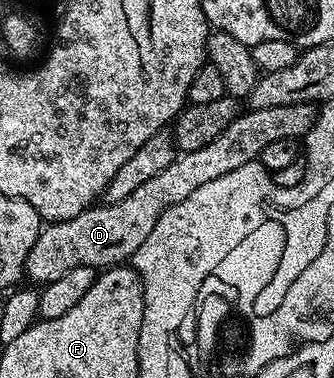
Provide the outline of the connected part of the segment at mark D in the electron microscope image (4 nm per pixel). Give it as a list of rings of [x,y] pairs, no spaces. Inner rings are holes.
[[[313,102],[280,104],[277,108],[247,109],[239,113],[238,118],[232,120],[220,136],[216,136],[216,140],[208,140],[208,144],[204,144],[204,148],[196,148],[196,152],[179,153],[174,162],[164,168],[164,172],[140,184],[140,188],[136,188],[136,192],[131,192],[125,200],[119,200],[116,204],[95,204],[89,210],[80,212],[80,216],[72,216],[72,220],[43,225],[36,236],[36,244],[32,244],[32,252],[28,252],[25,277],[37,284],[45,284],[60,280],[60,276],[64,276],[64,272],[72,272],[72,268],[109,268],[129,263],[136,248],[148,240],[156,220],[160,220],[168,207],[192,196],[196,188],[204,188],[208,180],[228,176],[228,172],[235,168],[258,161],[260,152],[264,152],[265,146],[275,140],[305,139],[315,117],[316,106]]]

